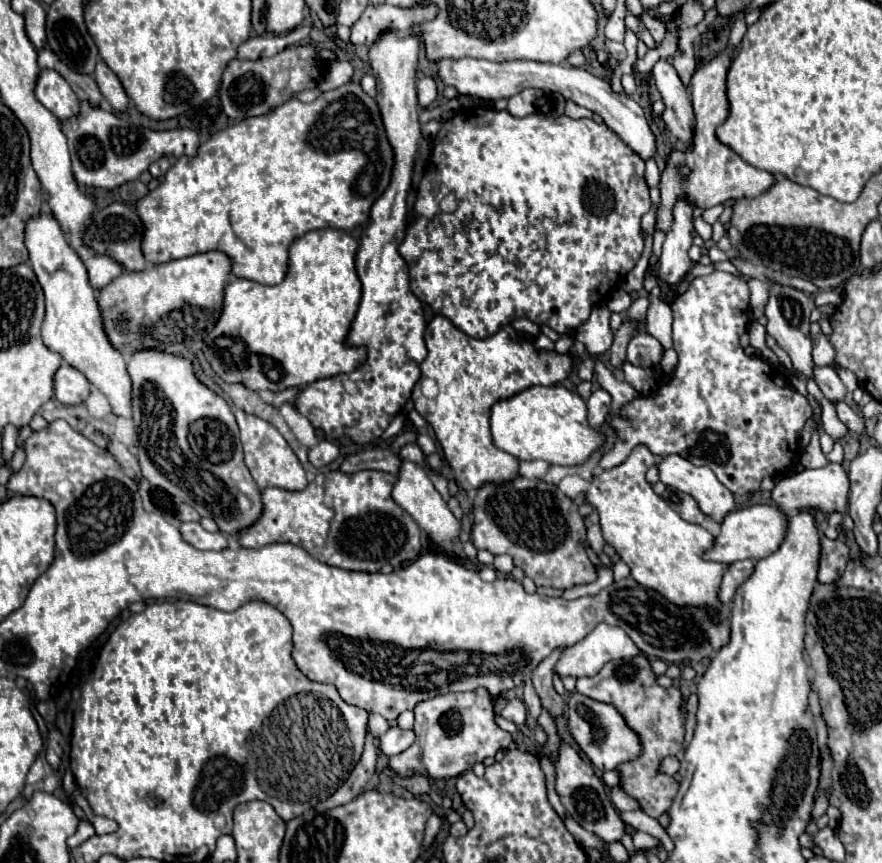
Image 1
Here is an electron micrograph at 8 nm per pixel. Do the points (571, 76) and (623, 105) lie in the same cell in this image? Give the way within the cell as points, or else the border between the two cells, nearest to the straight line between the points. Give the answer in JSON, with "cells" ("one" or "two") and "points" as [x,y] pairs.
{"cells":"one","points":[[597,94]]}

